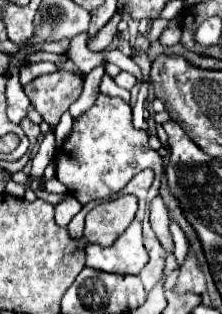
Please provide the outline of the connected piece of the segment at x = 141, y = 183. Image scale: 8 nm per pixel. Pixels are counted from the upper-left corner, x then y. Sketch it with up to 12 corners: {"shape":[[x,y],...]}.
{"shape":[[142,171],[122,192],[136,195],[140,207],[146,207],[146,193],[152,173]]}

